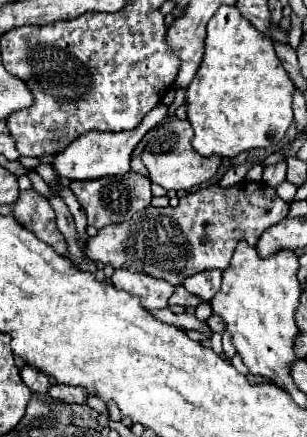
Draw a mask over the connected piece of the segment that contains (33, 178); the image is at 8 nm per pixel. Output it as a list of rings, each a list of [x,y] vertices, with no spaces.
[[[31,171],[27,174],[27,176],[29,177],[31,183],[32,183],[33,189],[35,191],[37,191],[38,193],[40,193],[42,196],[49,199],[50,198],[50,188],[42,180],[40,175],[38,175],[38,173],[36,173],[36,172]]]

